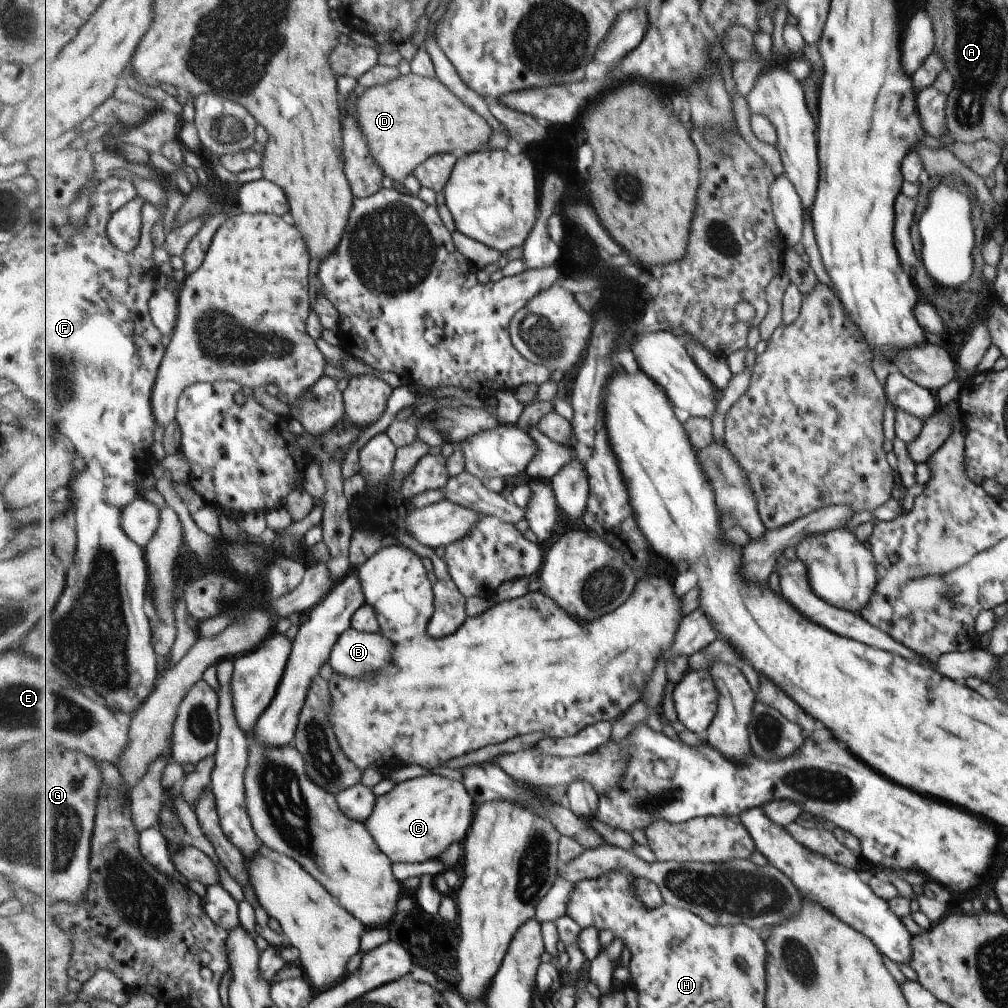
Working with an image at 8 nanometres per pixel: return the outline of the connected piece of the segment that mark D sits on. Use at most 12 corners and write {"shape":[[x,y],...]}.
{"shape":[[435,76],[366,88],[355,118],[399,186],[491,126]]}

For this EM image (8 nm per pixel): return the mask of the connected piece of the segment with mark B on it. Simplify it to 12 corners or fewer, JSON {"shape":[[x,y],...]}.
{"shape":[[349,627],[329,662],[345,676],[387,664],[393,642]]}

